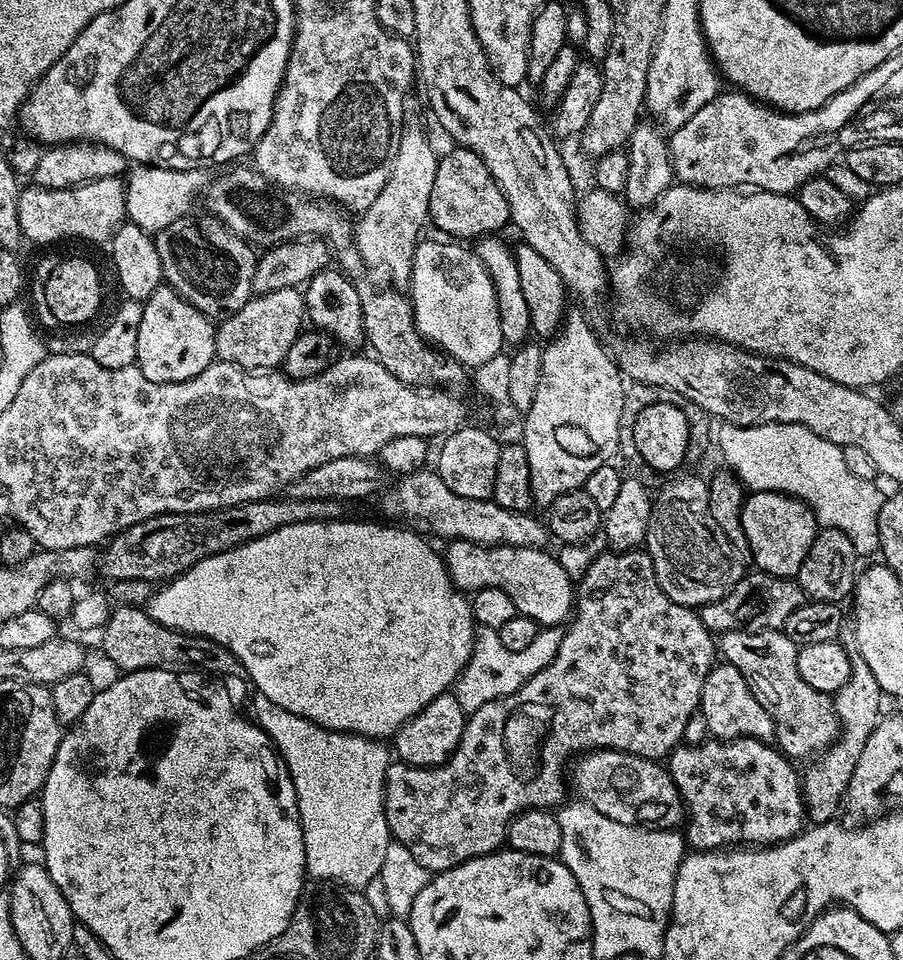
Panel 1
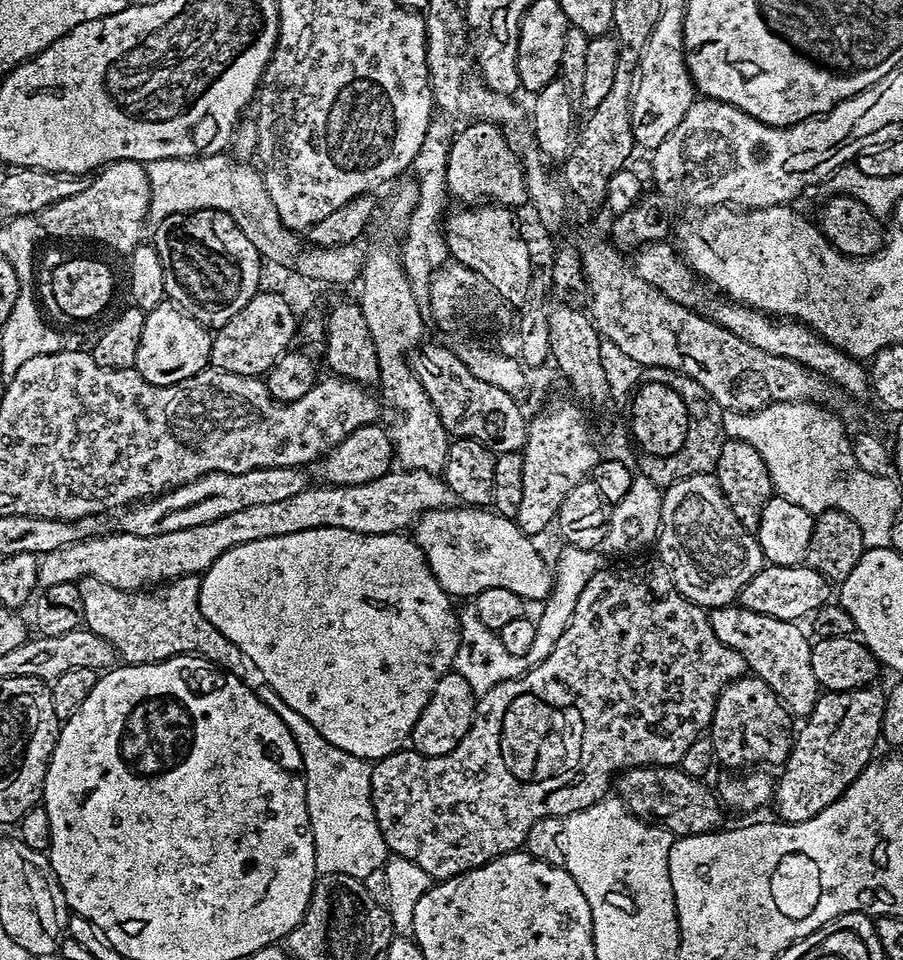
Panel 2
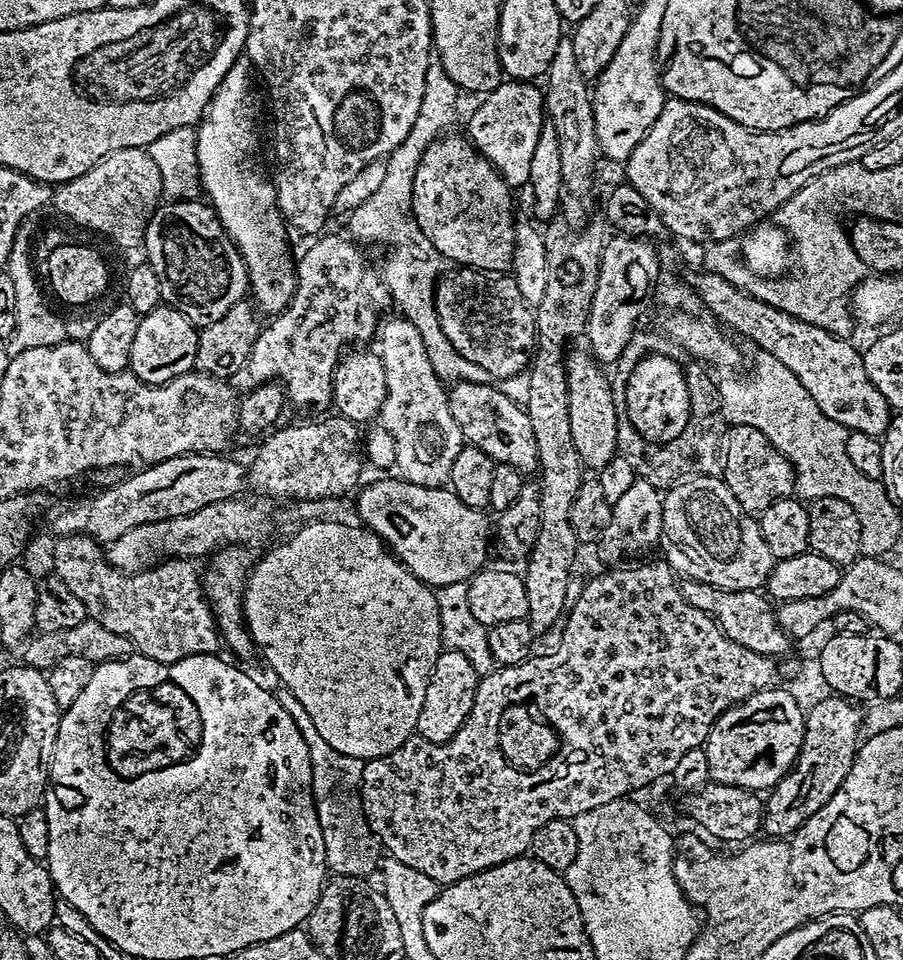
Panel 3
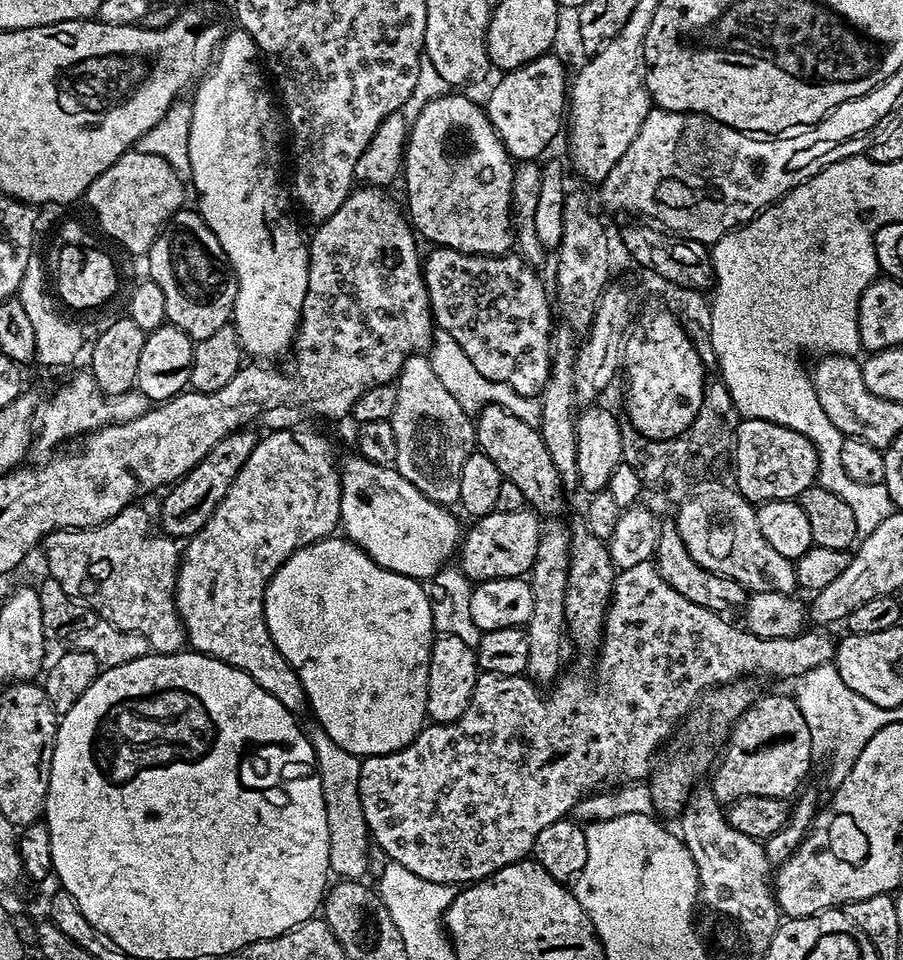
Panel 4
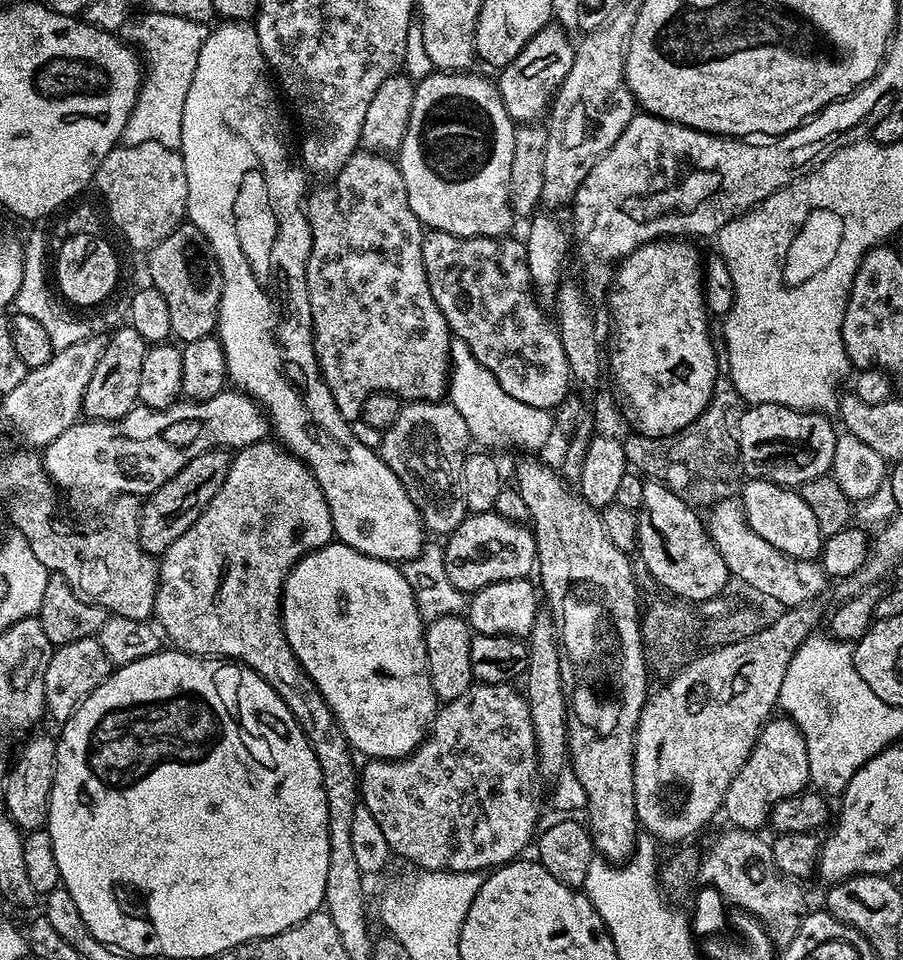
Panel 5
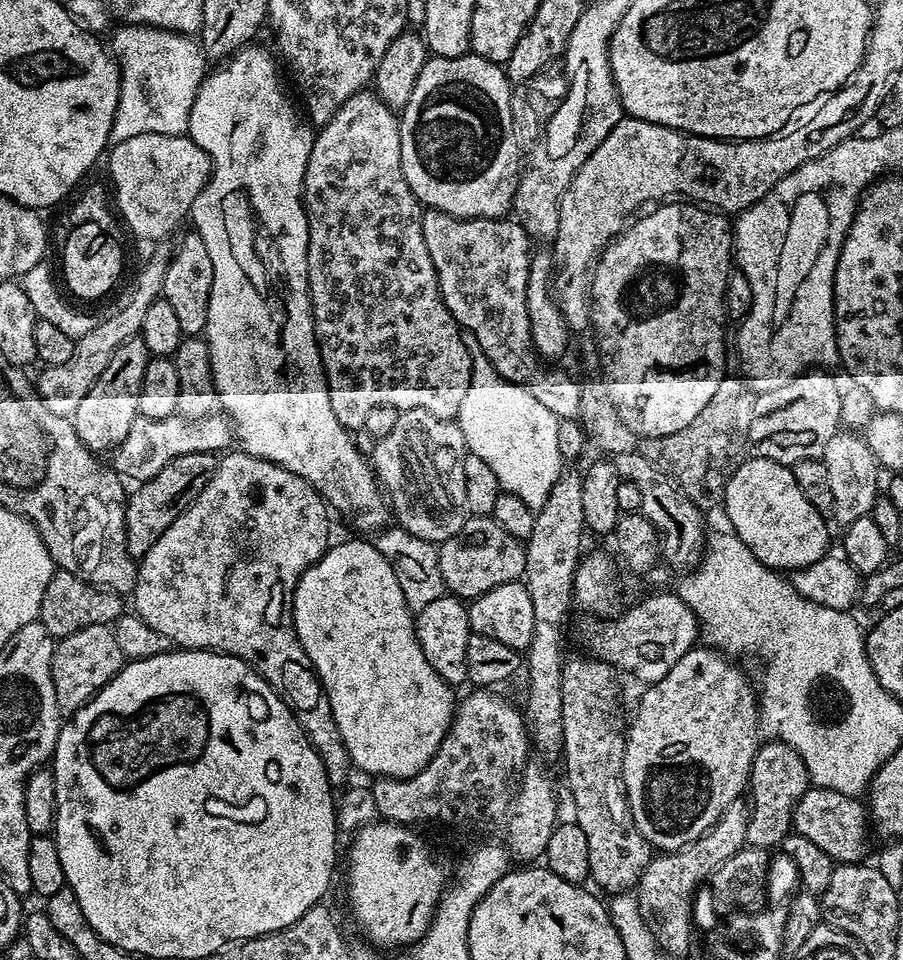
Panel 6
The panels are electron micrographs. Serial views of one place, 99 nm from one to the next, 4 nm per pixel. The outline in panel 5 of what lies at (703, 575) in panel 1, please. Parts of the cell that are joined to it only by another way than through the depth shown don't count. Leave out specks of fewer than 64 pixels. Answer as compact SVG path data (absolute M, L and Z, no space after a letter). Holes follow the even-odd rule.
M739 499L720 500L712 505L706 516L706 529L709 539L722 554L729 573L744 584L757 588L764 596L784 604L785 609L799 604L810 604L819 601L820 595L827 590L830 577L824 573L824 567L816 560L799 560L774 550L766 538L758 538L744 517L744 506Z

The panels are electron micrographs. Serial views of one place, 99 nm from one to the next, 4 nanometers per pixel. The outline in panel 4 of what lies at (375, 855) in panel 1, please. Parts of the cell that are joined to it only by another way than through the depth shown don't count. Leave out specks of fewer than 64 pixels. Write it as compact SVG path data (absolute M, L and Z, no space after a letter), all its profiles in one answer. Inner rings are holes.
M312 726L309 732L307 729L306 738L312 744L312 749L316 755L316 769L319 770L322 778L322 794L326 802L326 822L330 830L330 858L328 859L328 866L331 875L345 880L360 880L368 872L368 844L370 848L370 833L364 821L362 806L358 798L358 774L360 773L361 757L342 750L342 746L335 744L324 733L323 728L319 726Z

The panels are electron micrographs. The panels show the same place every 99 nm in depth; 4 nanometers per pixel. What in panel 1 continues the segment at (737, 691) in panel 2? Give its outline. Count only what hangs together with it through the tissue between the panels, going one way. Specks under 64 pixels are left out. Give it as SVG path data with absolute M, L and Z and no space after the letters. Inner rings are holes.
M720 662L710 670L706 682L702 682L702 698L698 710L706 716L706 726L715 739L737 740L740 736L765 742L776 739L776 727L770 714L766 714L766 706L754 698L746 678L742 678L733 664Z

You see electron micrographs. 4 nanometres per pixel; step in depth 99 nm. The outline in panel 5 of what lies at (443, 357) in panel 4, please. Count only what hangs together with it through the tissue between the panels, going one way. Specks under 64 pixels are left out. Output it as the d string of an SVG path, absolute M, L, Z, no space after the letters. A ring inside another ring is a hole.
M458 339L452 342L450 403L459 410L462 418L466 418L469 437L480 443L477 445L492 450L508 448L511 444L516 448L540 448L554 433L554 416L549 409L526 406L526 402L510 398L510 394L498 386L498 378L494 378L478 358L474 358L470 346Z

